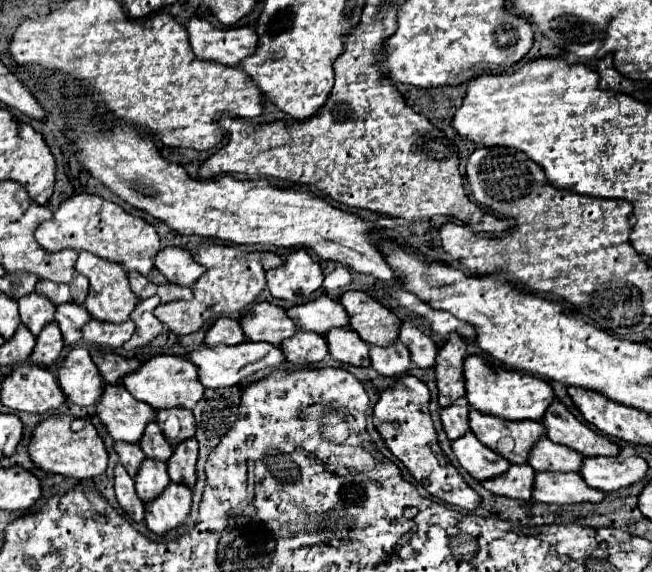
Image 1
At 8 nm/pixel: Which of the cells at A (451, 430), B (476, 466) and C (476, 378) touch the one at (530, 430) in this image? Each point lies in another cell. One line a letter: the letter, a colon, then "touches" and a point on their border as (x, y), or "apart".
A: touches (468, 418)
B: touches (489, 447)
C: touches (503, 417)

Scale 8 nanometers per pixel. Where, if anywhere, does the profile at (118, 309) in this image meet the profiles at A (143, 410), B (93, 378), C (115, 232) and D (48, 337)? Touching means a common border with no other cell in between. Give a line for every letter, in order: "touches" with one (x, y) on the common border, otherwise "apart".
A: apart
B: apart
C: touches (104, 258)
D: apart

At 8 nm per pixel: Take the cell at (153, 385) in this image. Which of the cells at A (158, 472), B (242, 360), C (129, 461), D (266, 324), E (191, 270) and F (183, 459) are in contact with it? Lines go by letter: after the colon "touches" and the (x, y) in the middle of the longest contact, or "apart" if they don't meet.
A: apart
B: touches (196, 371)
C: apart
D: apart
E: apart
F: apart

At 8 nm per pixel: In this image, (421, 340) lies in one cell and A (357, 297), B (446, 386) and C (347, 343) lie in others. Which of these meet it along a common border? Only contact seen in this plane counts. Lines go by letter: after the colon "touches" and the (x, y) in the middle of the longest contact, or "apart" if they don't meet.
A: touches (398, 330)
B: touches (435, 359)
C: apart

